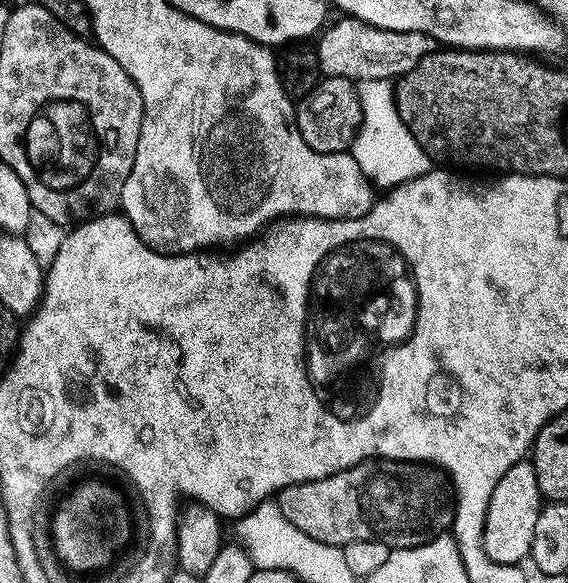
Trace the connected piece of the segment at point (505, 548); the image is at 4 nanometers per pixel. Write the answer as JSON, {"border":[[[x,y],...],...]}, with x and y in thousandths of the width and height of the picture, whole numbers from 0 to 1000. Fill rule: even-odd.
{"border":[[[919,787],[871,828],[871,842],[864,842],[864,863],[857,870],[857,890],[854,892],[854,909],[850,911],[849,938],[854,949],[871,966],[880,969],[910,969],[921,957],[931,954],[931,940],[942,925],[942,897],[949,892],[956,854],[949,842],[949,822],[942,822],[942,801],[937,789]]]}

